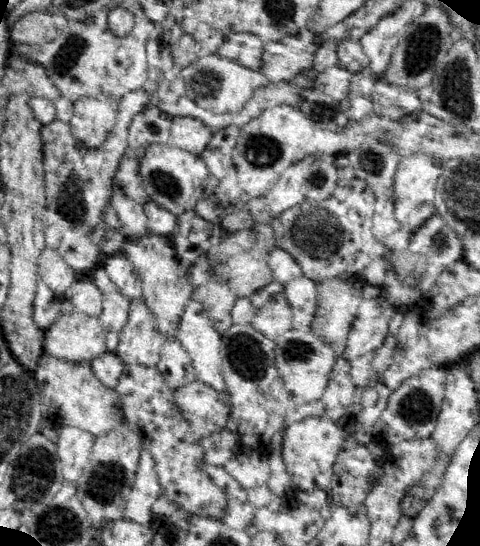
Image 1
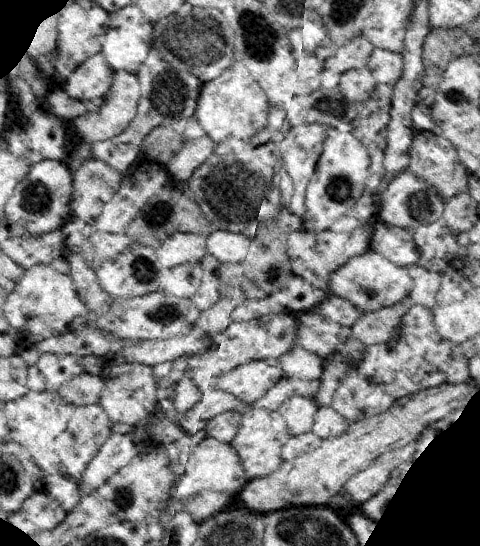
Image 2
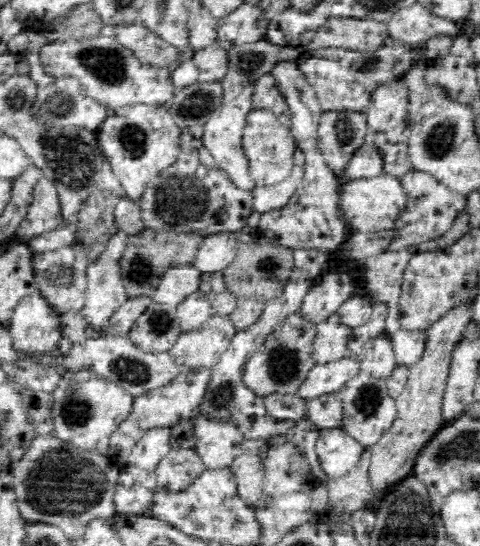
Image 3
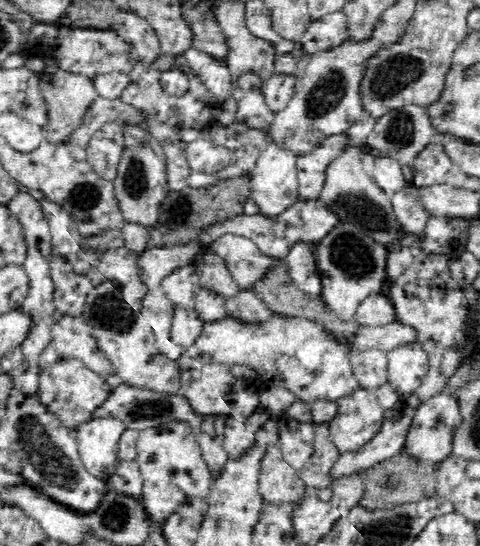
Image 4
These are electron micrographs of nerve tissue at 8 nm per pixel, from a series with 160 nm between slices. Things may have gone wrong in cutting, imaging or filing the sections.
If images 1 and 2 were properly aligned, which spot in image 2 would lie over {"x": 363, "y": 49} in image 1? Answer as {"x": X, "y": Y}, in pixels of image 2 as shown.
{"x": 378, "y": 47}

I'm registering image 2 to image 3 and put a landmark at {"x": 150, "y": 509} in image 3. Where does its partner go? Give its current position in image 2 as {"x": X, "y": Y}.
{"x": 23, "y": 414}

